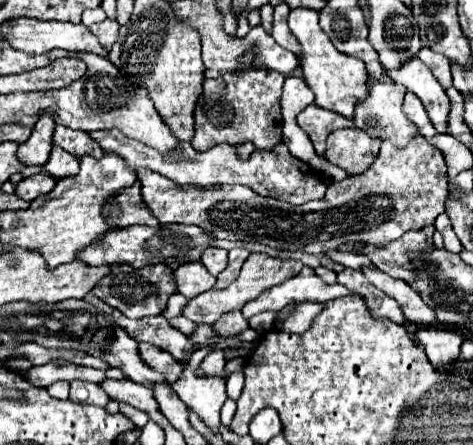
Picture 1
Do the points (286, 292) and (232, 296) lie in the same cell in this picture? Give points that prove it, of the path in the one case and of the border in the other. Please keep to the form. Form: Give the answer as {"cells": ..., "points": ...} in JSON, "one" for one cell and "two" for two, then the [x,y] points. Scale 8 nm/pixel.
{"cells":"two","points":[[241,310],[249,301],[257,299],[263,291],[267,291],[267,289],[275,287],[275,285],[280,285],[298,274]]}

